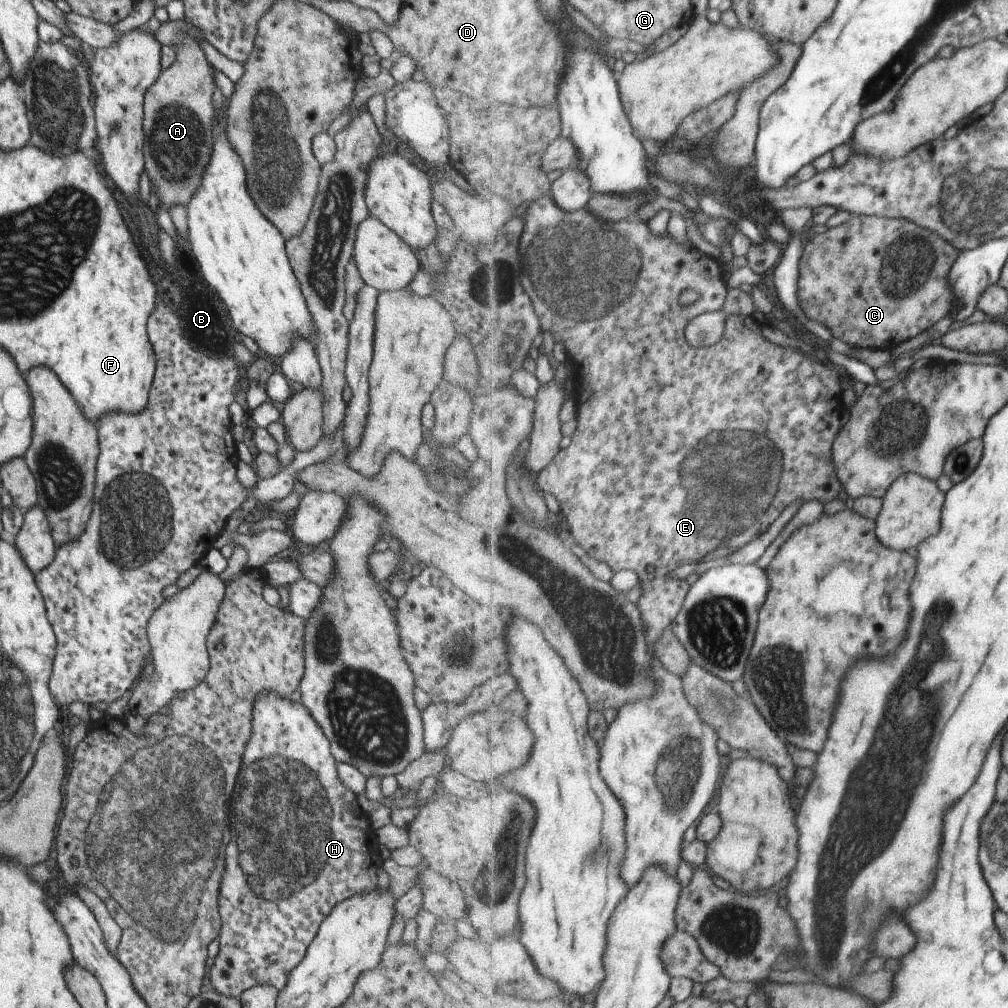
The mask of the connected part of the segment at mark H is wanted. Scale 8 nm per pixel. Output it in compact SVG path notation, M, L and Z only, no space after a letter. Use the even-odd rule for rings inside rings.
M273 691L259 693L252 704L250 735L240 761L239 772L231 789L230 813L228 814L230 839L224 849L224 869L218 888L218 913L221 924L220 933L216 939L219 943L219 952L214 957L213 965L208 972L209 988L215 989L219 994L235 998L239 998L241 992L255 984L269 985L276 988L278 992L282 991L288 974L305 956L305 949L315 938L322 920L338 902L363 891L375 889L377 886L375 870L379 870L383 861L379 855L378 840L370 826L367 813L359 808L356 796L339 782L329 741L301 703L294 703L289 698L280 697Z

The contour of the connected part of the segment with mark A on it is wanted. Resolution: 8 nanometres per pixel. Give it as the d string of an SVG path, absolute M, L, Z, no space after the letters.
M185 19L167 20L160 23L152 33L163 47L171 47L174 50L175 58L167 68L161 70L155 82L144 92L142 106L143 170L147 172L150 186L155 187L158 202L162 202L168 211L173 203L183 203L185 206L190 201L191 195L199 184L202 172L207 166L211 154L212 120L215 112L211 95L215 87L210 64L199 46L204 36L196 26Z

